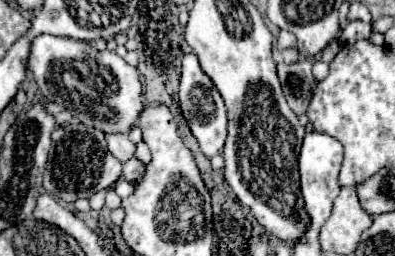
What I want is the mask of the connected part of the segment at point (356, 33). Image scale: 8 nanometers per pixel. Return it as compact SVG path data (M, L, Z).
M350 21L350 23L344 25L342 35L340 35L340 41L342 41L342 43L354 43L354 41L358 41L358 39L370 39L370 33L372 33L370 23Z

